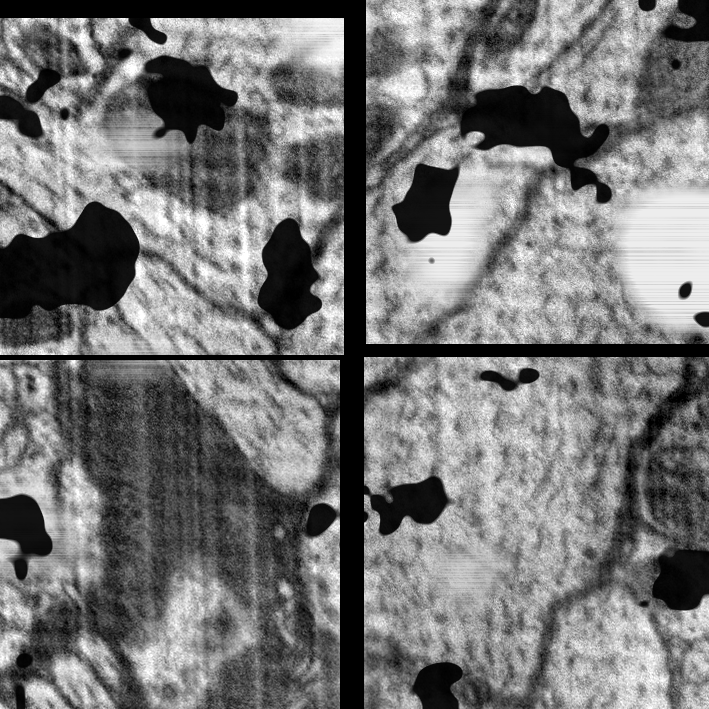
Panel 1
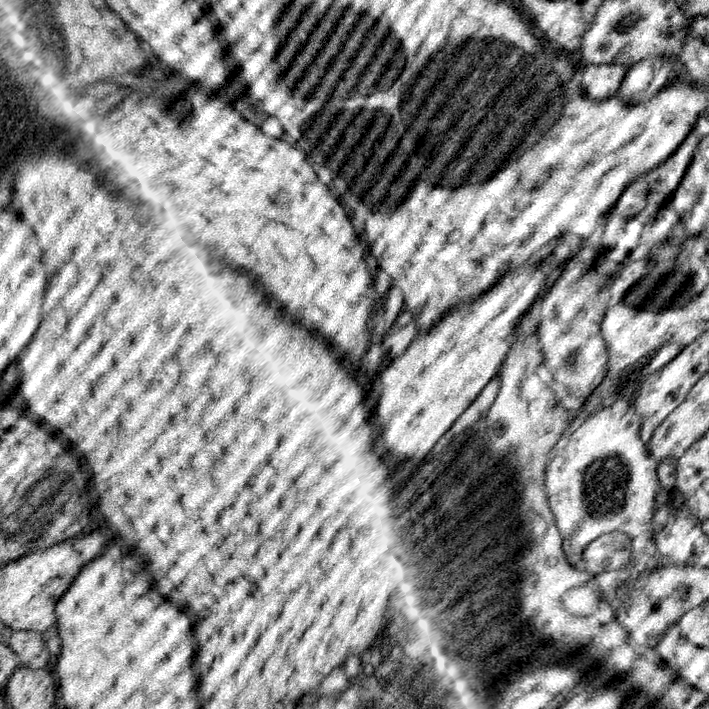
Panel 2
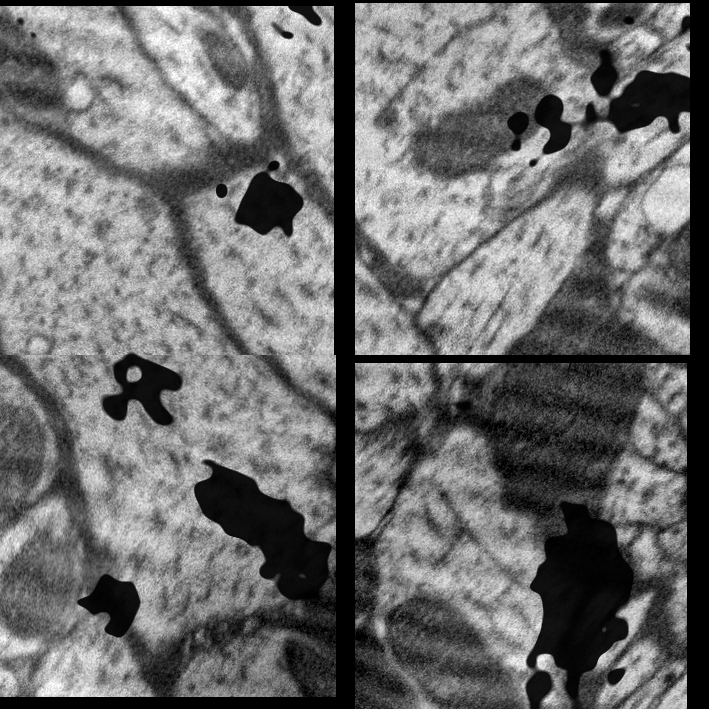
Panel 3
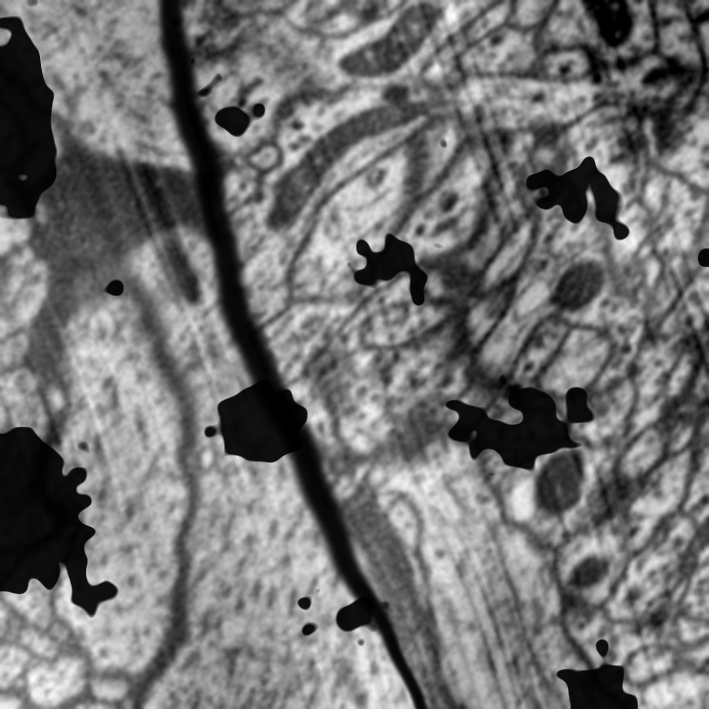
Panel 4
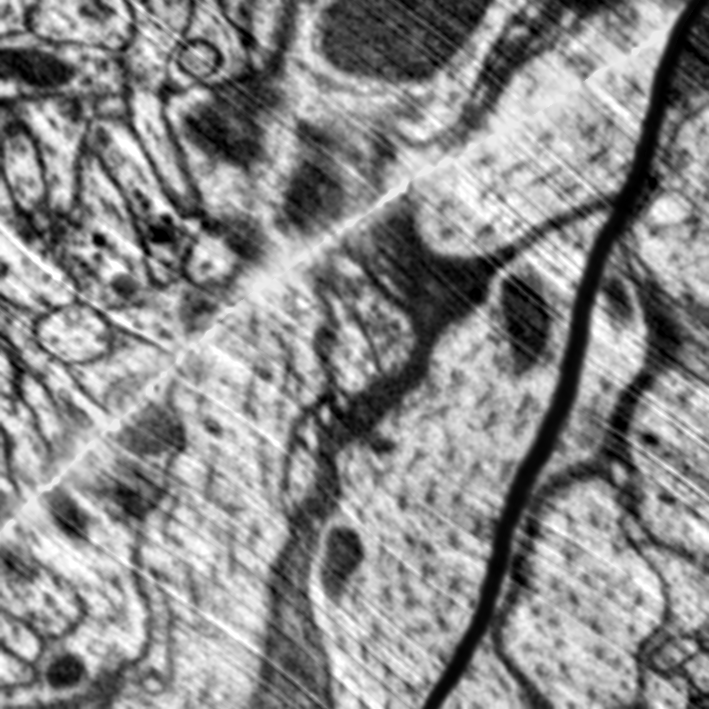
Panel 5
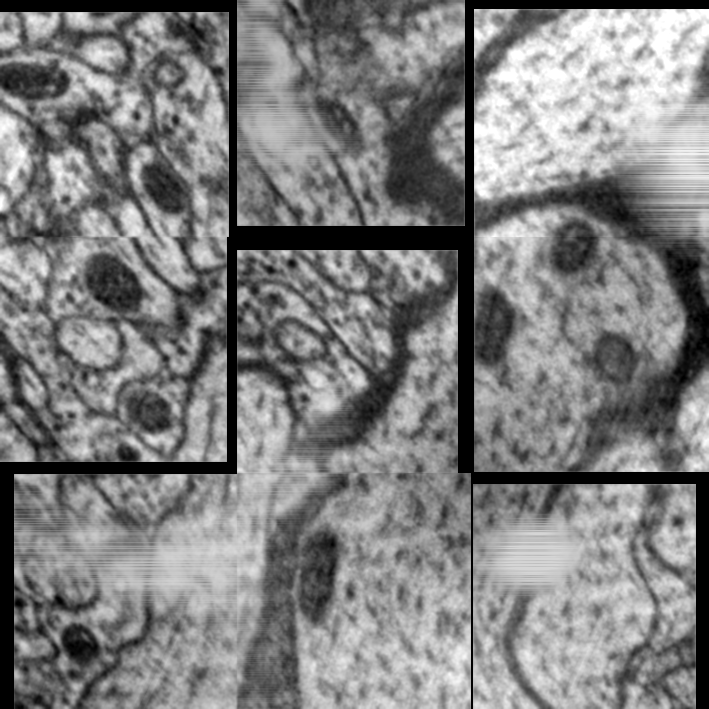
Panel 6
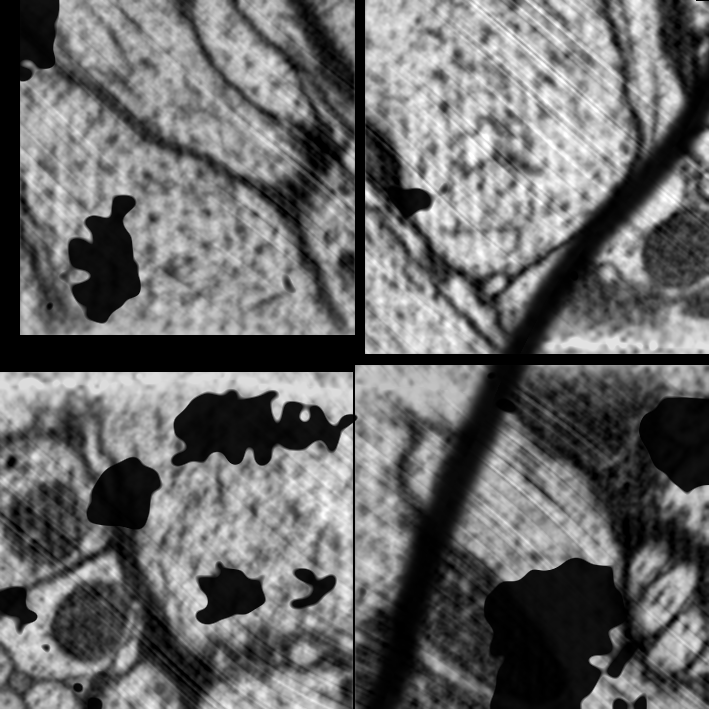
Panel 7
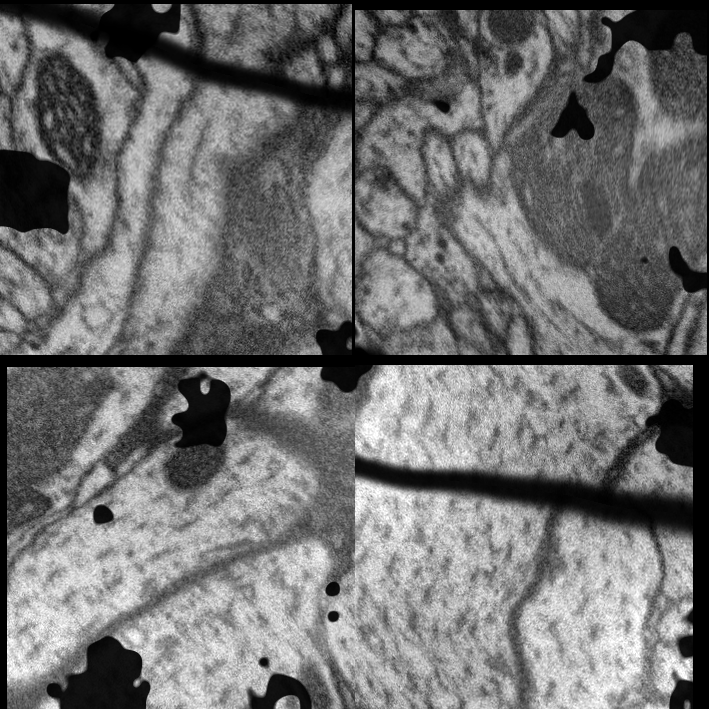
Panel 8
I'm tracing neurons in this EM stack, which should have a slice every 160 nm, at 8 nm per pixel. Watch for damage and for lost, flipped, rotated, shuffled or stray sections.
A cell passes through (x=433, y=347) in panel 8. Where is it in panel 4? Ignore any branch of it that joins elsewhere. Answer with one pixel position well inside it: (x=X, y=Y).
(x=587, y=351)

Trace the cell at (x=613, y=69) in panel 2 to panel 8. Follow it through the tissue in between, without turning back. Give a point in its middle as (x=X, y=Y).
(x=473, y=158)

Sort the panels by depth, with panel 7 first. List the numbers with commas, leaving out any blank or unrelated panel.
7, 3, 1, 2, 8, 5, 6, 4

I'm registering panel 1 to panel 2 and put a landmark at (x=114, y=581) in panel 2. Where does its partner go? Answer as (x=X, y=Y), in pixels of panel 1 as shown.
(x=614, y=581)

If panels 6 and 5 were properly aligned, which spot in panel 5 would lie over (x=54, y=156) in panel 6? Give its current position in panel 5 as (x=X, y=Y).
(x=71, y=142)

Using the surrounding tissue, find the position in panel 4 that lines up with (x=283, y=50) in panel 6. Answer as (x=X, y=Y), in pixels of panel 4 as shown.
(x=395, y=71)

